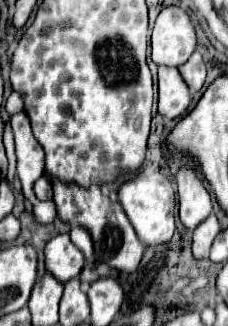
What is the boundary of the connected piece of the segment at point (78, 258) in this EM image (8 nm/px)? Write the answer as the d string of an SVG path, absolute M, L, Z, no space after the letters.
M59 234L45 246L45 266L61 282L79 276L83 262L85 256L79 248L73 246L69 234Z

